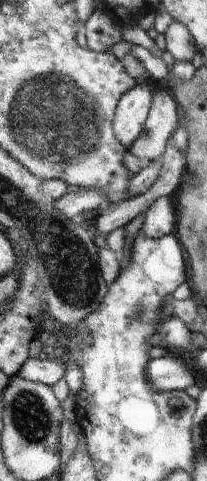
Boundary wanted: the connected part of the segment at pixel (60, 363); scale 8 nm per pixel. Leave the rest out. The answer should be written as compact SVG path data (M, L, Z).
M57 353L50 354L49 358L44 360L38 359L38 357L28 359L18 375L24 380L52 387L53 384L56 384L58 380L65 376L65 369L65 358L63 354Z

